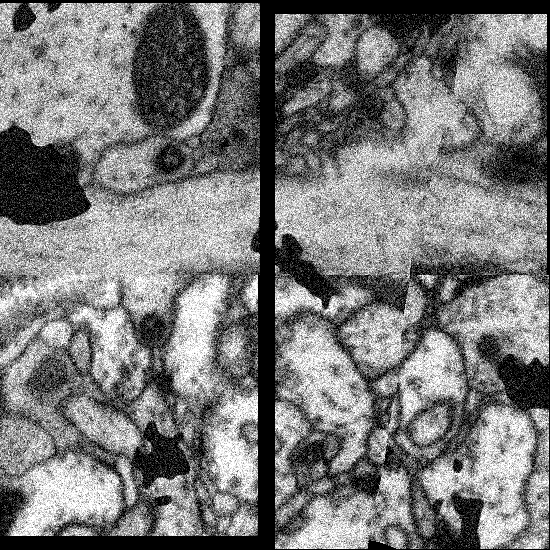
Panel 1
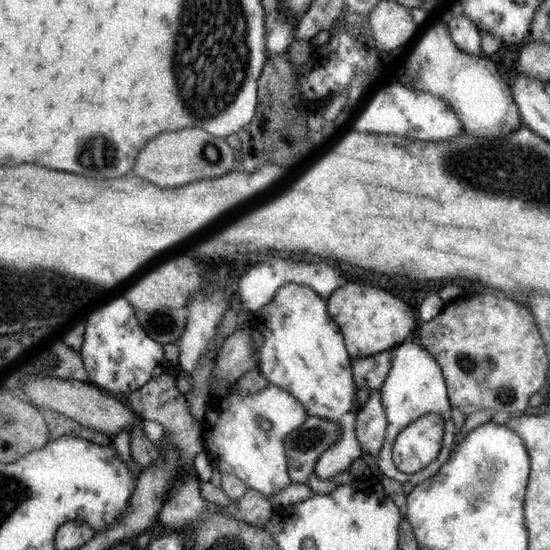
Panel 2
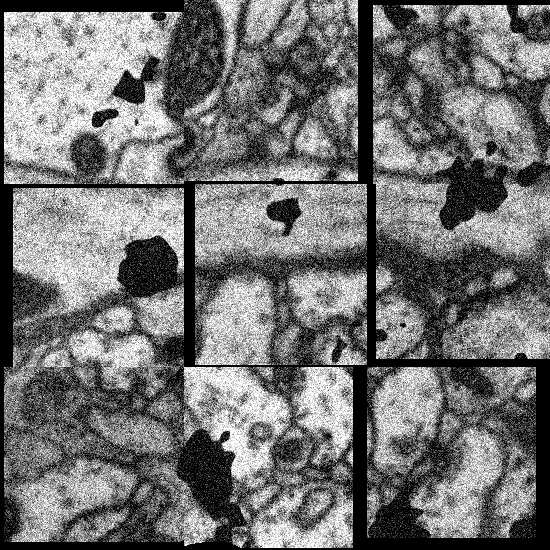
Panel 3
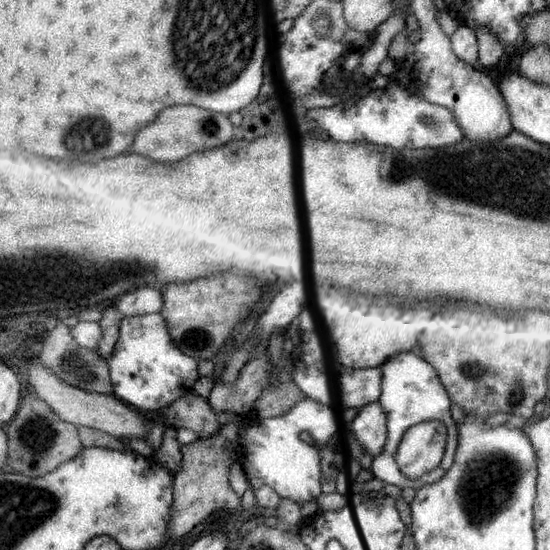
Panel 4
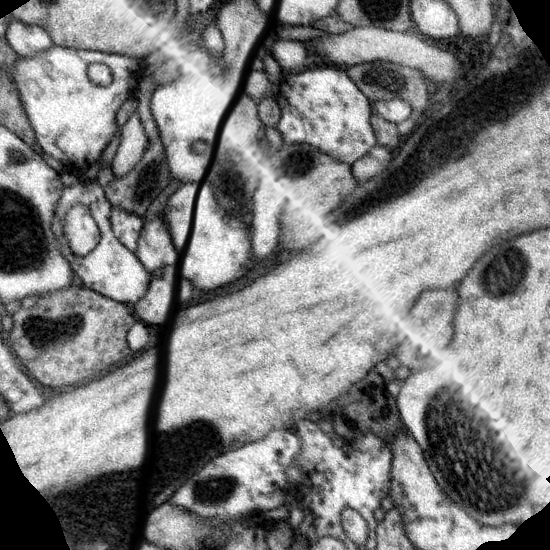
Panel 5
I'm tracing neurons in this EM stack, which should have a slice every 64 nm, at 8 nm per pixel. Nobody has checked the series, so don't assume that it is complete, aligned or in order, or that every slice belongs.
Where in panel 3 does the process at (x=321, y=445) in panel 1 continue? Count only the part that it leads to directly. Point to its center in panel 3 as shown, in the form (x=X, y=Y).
(x=292, y=452)

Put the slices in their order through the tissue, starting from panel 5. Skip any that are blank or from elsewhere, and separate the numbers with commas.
5, 4, 2, 1, 3

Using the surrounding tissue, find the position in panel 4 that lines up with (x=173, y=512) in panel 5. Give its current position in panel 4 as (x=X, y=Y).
(x=473, y=123)

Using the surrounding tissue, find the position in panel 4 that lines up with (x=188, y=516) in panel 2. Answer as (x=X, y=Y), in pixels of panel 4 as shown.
(x=220, y=525)

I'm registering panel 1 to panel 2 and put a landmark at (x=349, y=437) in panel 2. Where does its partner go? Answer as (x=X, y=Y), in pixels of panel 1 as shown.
(x=359, y=443)

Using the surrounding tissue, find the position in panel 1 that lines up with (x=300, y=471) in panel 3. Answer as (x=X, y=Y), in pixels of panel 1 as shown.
(x=318, y=475)

